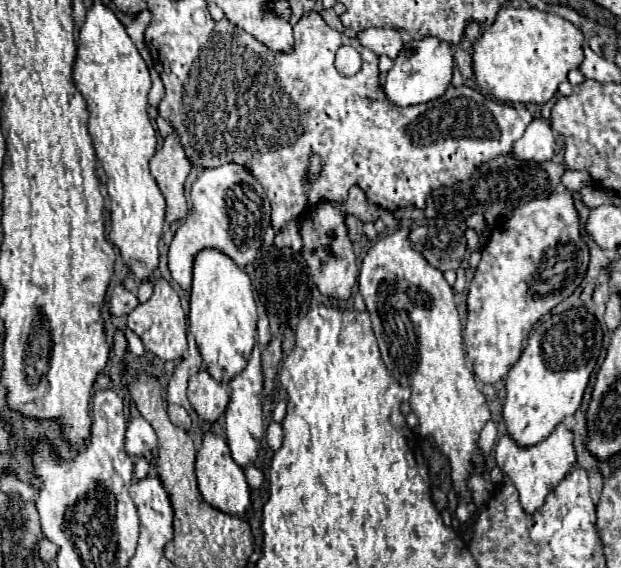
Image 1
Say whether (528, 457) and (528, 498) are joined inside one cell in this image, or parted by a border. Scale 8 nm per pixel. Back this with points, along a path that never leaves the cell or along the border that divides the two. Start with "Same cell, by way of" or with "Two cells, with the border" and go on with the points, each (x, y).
Same cell, by way of (515, 473)

